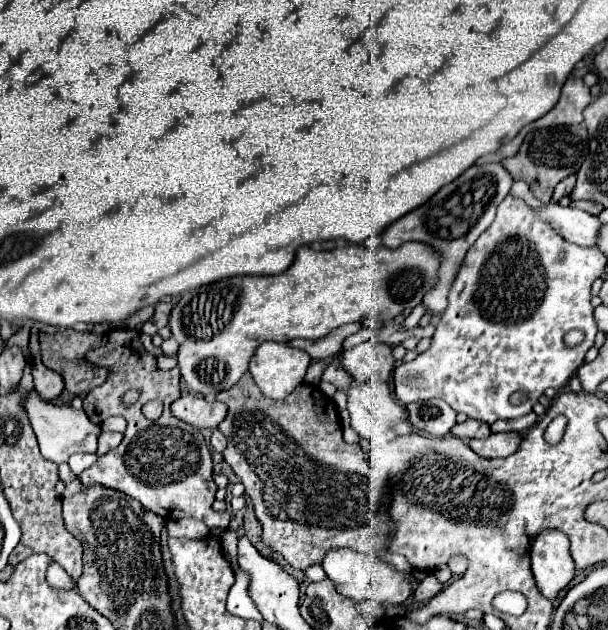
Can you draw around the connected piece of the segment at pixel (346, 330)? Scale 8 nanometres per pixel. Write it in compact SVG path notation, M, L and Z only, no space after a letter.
M353 322L353 324L345 324L339 326L337 330L331 330L327 336L319 338L319 340L291 340L289 344L293 348L305 350L313 360L325 360L331 358L335 354L341 352L343 340L355 332L359 332L363 328L363 322Z

